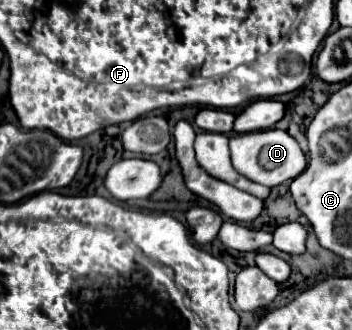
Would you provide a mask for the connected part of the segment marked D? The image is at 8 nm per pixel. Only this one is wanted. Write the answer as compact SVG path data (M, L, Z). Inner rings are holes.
M281 129L233 135L229 139L229 147L231 147L233 167L243 177L267 187L277 187L277 185L283 185L285 181L293 181L307 167L307 159L299 143L287 131L281 131Z

